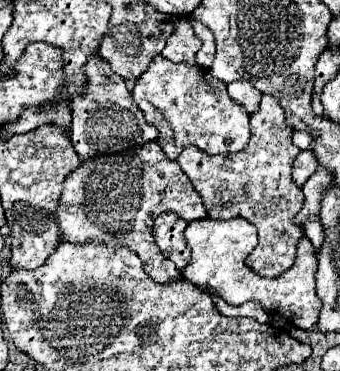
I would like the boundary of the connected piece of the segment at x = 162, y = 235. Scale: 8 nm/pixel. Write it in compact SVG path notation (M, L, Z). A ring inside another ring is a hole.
M162 213L154 221L154 239L160 251L176 263L176 267L182 271L190 263L190 247L184 239L186 221L182 221L176 213Z

